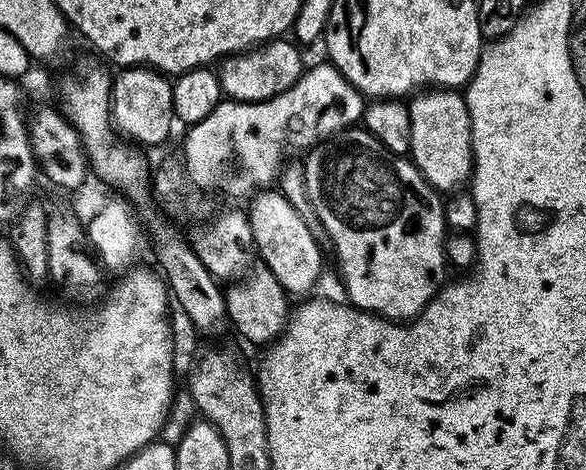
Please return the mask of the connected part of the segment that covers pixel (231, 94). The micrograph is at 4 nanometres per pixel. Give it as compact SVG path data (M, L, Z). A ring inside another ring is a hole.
M278 40L224 59L219 66L224 97L234 102L269 102L278 98L283 92L290 90L307 69L307 63L301 59L301 54L296 49L301 51L292 41Z

